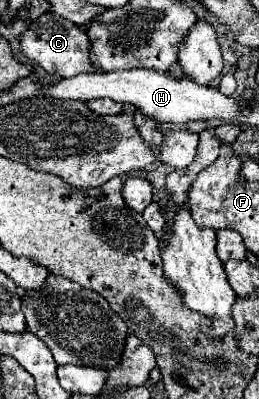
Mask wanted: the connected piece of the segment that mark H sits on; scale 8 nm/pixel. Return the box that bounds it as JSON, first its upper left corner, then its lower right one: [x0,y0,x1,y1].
[46,68,240,124]

